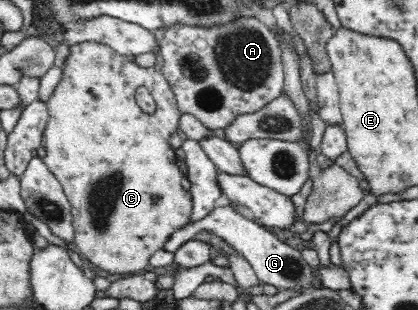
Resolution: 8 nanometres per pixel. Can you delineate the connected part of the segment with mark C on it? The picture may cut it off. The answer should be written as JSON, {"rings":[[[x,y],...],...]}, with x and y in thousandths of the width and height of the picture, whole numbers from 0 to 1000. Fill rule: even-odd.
{"rings":[[[218,135],[187,142],[187,148],[172,148],[167,187],[163,187],[158,219],[153,219],[153,252],[148,252],[148,265],[139,271],[139,287],[134,287],[129,303],[110,326],[110,335],[117,355],[117,377],[110,390],[100,439],[100,468],[110,477],[110,503],[105,503],[103,519],[110,542],[139,584],[163,652],[170,658],[177,735],[182,745],[182,806],[187,806],[208,845],[258,877],[316,881],[344,865],[356,852],[354,839],[359,826],[364,826],[373,806],[390,800],[411,755],[421,755],[421,748],[435,742],[445,723],[455,723],[455,703],[459,703],[459,684],[464,677],[464,629],[459,629],[455,610],[445,613],[431,590],[438,565],[426,542],[428,516],[421,510],[419,481],[411,477],[404,455],[407,432],[426,413],[423,397],[431,368],[404,265],[395,255],[385,229],[368,223],[368,216],[344,219],[321,203],[321,194],[313,187],[287,181],[261,148],[220,142]],[[330,284],[344,284],[344,290],[354,290],[354,297],[364,303],[364,316],[368,316],[373,329],[373,365],[354,371],[335,355],[335,345],[330,345],[321,319],[321,303],[325,303]]]}

